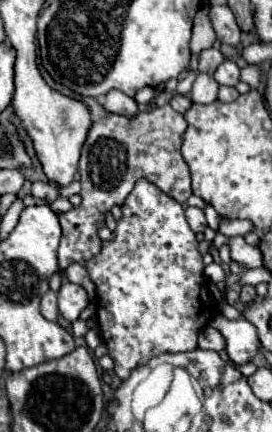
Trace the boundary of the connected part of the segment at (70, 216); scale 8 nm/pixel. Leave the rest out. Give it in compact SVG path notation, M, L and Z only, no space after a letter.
M169 104L149 112L139 112L133 118L107 114L91 124L79 158L83 200L75 210L59 216L63 228L63 238L59 244L59 270L65 270L73 262L85 264L97 256L97 252L101 252L103 240L99 238L99 228L105 226L105 216L111 212L111 208L125 202L125 196L129 196L137 180L145 178L179 204L187 202L187 198L193 194L191 178L179 152L181 134L185 128L187 122L183 114L175 112Z

